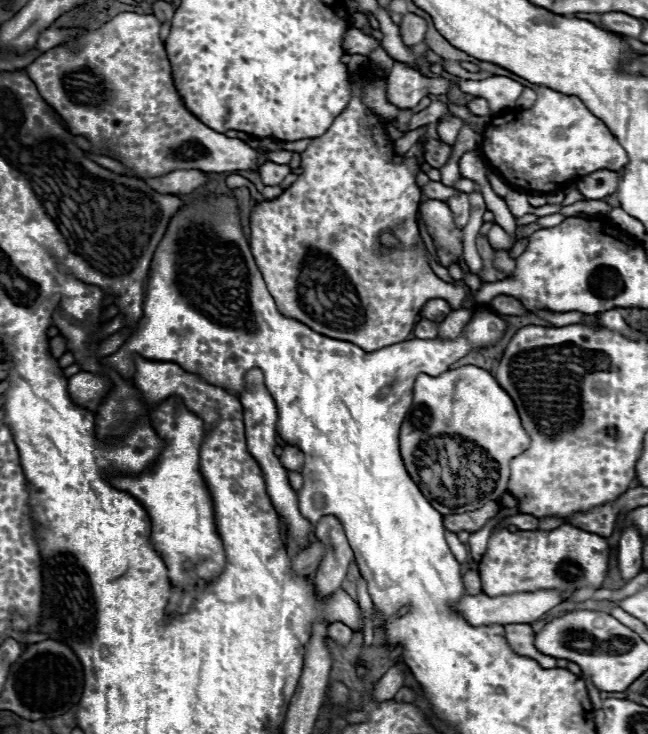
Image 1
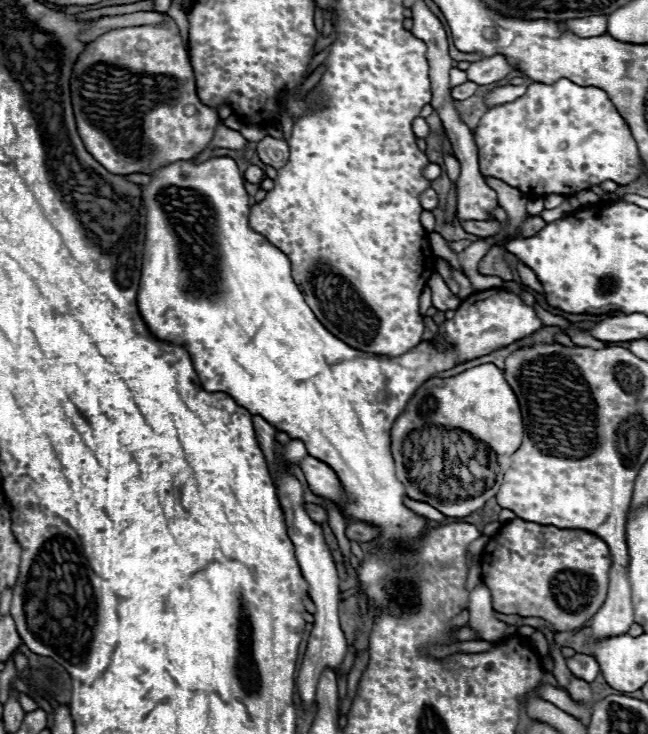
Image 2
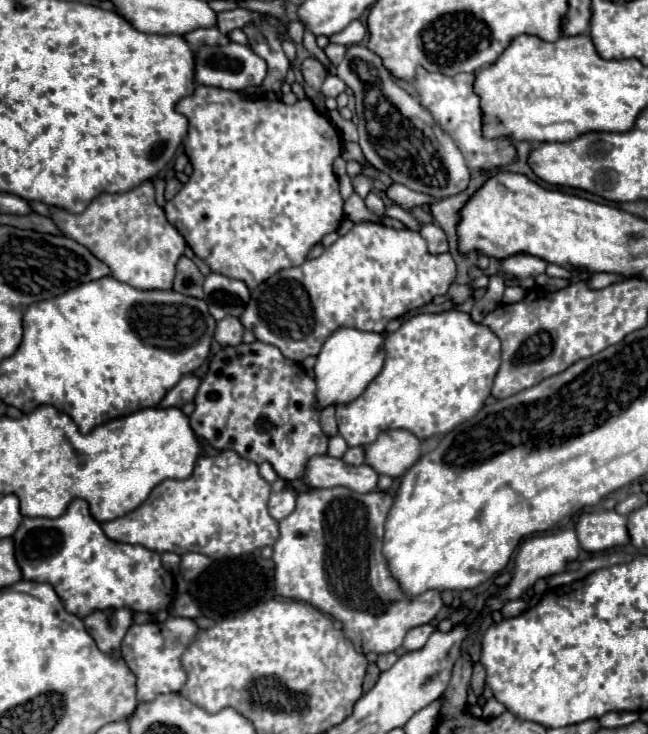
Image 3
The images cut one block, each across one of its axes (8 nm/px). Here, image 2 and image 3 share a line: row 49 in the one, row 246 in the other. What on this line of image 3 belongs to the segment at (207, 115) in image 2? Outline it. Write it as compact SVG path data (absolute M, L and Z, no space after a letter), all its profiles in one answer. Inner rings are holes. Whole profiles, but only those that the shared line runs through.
M148 180L126 194L98 196L82 214L70 214L60 208L50 208L50 218L58 224L62 234L70 236L78 244L86 246L98 260L104 260L112 268L112 276L140 290L170 290L174 280L176 260L184 254L186 242L178 230L166 220L164 210L154 200L154 184Z

